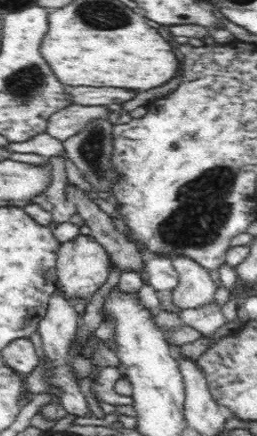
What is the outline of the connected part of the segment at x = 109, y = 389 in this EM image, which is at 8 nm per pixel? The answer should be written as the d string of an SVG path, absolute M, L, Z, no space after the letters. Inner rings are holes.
M121 364L120 367L107 367L99 370L97 379L91 383L91 393L98 401L104 401L111 405L132 405L132 396L126 398L125 395L116 393L115 387L121 378L120 373L127 372L126 366Z

